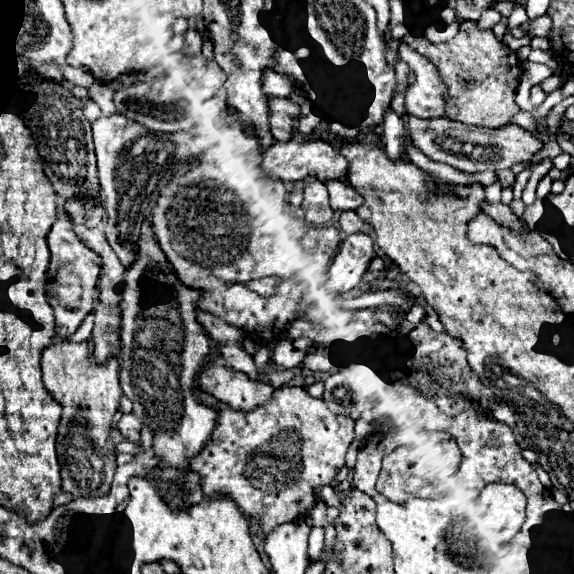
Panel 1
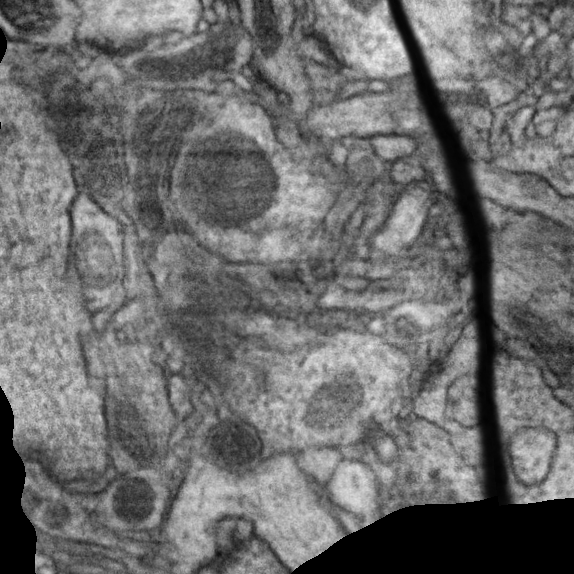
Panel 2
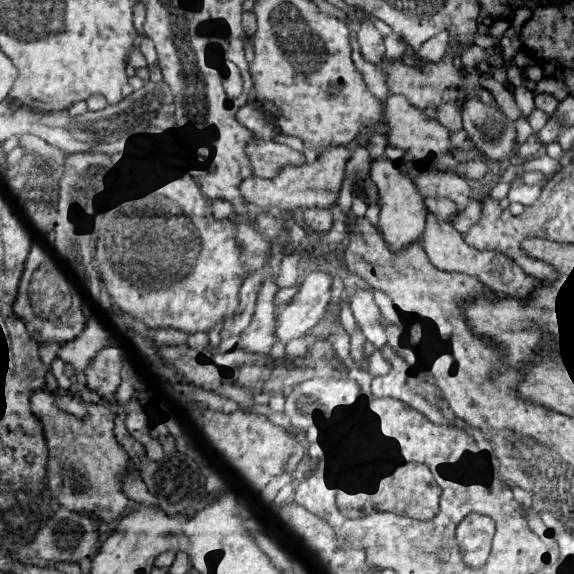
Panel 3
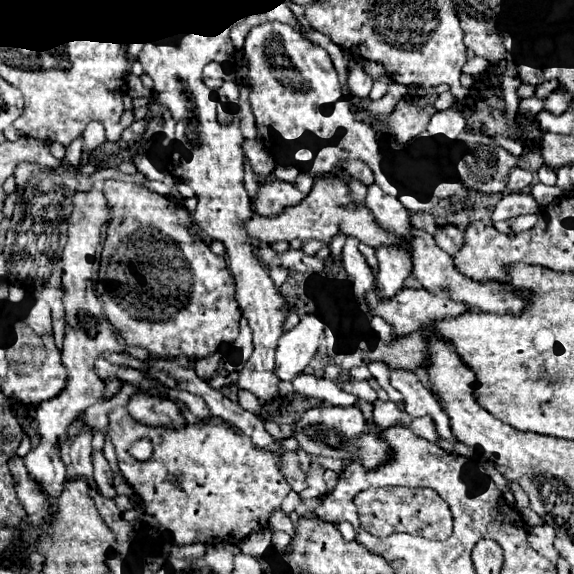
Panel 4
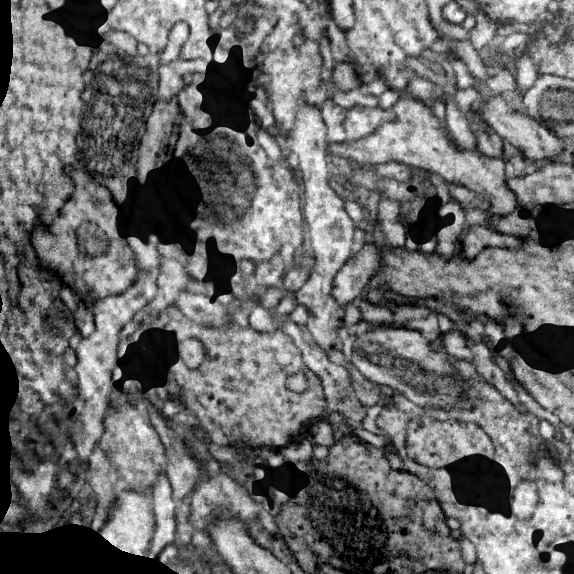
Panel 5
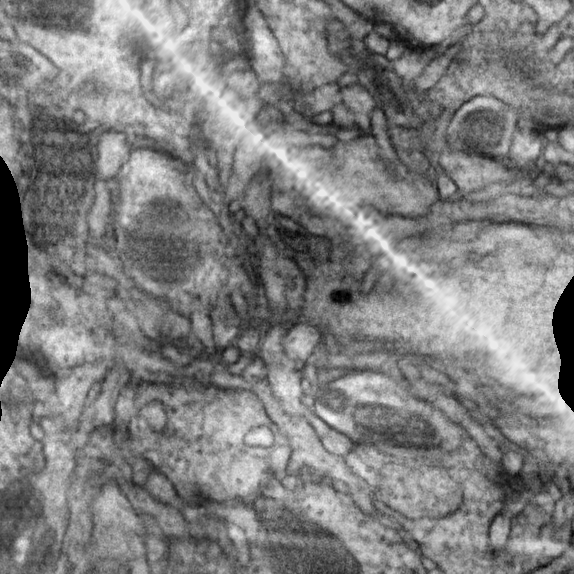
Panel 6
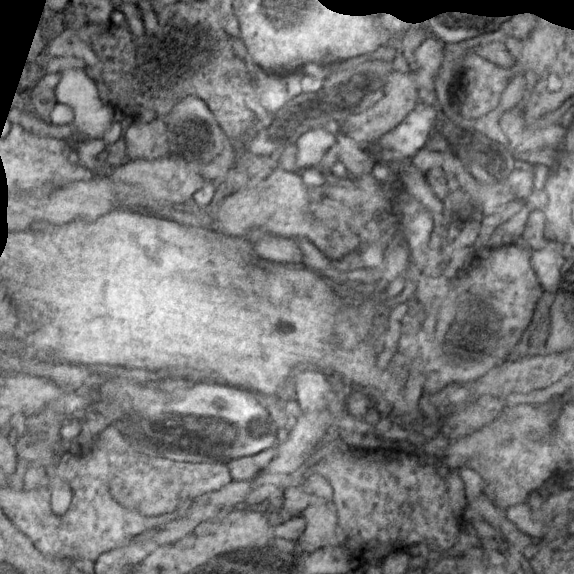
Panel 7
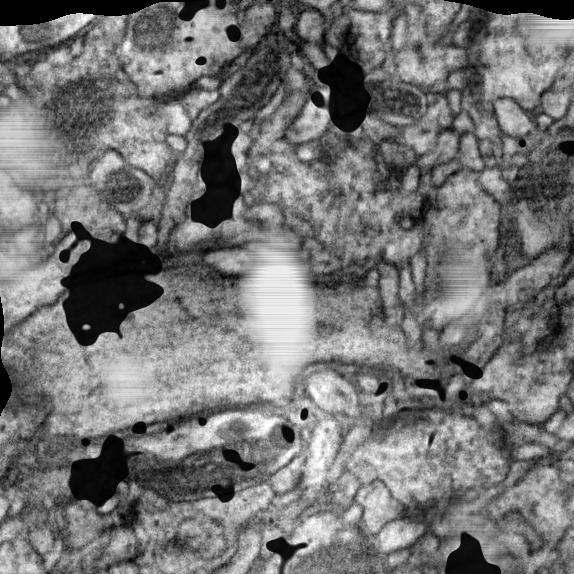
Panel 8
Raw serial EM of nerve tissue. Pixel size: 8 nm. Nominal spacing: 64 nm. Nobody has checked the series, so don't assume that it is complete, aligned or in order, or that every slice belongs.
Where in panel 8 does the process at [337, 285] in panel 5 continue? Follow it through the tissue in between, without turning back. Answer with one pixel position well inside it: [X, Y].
[330, 392]

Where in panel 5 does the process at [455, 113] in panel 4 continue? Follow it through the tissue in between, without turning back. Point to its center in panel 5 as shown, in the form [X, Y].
[527, 71]

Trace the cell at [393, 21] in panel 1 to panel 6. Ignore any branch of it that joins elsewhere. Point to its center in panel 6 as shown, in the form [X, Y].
[378, 44]

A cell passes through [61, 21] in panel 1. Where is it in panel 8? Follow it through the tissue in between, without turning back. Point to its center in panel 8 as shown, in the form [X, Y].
[554, 103]

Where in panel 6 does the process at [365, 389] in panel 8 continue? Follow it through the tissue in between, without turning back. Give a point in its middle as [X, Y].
[249, 343]

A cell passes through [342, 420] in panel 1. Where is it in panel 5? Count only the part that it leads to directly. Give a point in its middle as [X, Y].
[241, 393]

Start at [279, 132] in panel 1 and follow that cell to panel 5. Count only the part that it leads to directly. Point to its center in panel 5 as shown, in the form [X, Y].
[360, 120]

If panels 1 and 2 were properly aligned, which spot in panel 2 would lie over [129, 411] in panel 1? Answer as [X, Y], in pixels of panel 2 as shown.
[175, 373]

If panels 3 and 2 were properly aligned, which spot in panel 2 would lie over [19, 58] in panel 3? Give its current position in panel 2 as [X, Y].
[85, 0]

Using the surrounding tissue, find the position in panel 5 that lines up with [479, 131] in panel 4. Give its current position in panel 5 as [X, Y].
[563, 70]

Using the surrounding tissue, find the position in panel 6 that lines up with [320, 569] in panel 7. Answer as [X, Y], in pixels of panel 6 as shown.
[231, 515]

